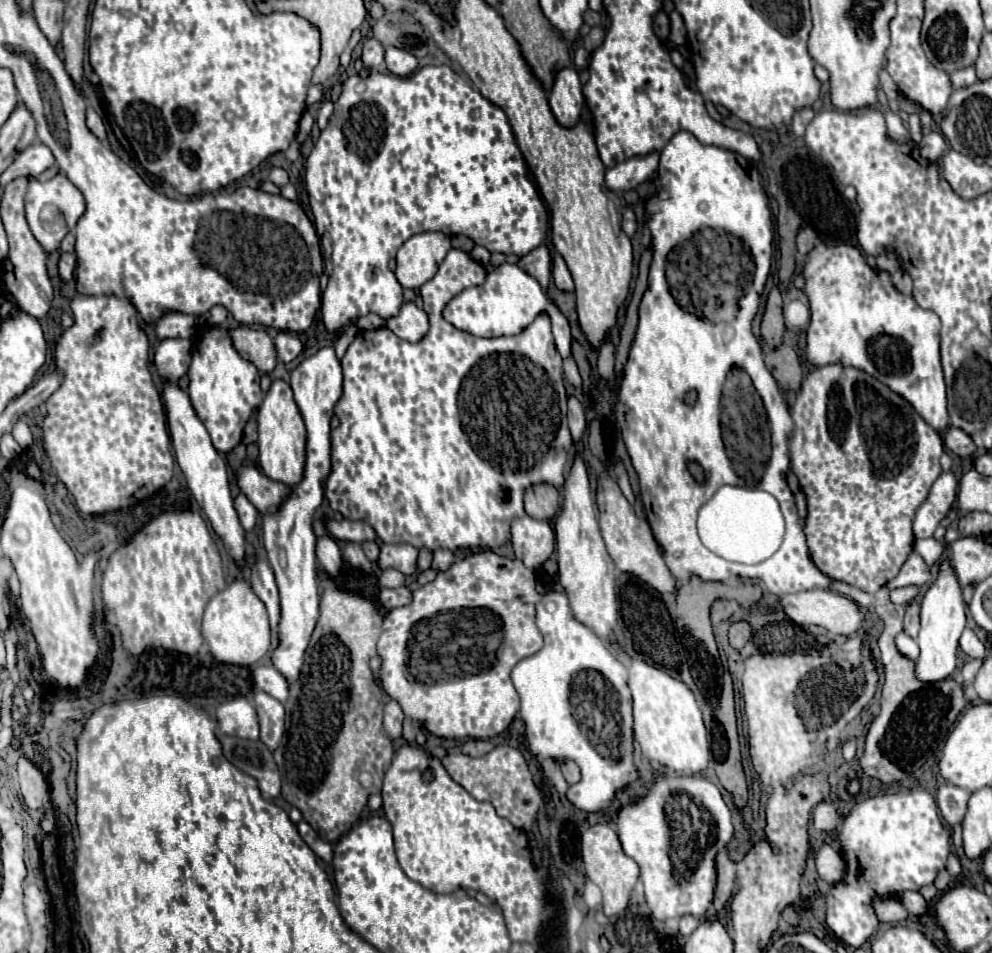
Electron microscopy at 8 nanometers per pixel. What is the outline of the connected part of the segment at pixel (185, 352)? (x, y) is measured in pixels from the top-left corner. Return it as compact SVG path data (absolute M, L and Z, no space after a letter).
M168 338L168 340L162 340L160 346L156 348L154 366L158 368L162 378L168 378L168 380L176 382L182 376L186 376L190 360L192 360L190 340Z

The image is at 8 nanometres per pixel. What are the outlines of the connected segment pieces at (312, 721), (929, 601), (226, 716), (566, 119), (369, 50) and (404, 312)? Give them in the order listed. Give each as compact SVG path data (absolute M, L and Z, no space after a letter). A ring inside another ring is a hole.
M328 586L320 598L320 618L312 640L306 650L304 670L296 684L290 686L290 696L286 706L286 732L280 746L274 750L276 764L282 774L282 796L286 802L296 806L304 820L318 832L318 836L334 844L342 834L346 834L358 820L360 812L368 804L368 796L380 792L384 772L390 766L394 744L384 732L382 710L384 710L384 690L380 680L370 668L370 658L378 654L376 642L382 630L384 614L380 614L376 602L368 600L356 590L344 590L338 586ZM364 718L364 730L358 730L356 720ZM368 772L372 776L372 786L360 784L360 774Z
M948 562L940 566L936 582L924 594L920 620L922 620L920 634L918 634L920 656L916 660L916 678L920 682L942 682L946 678L952 678L956 670L958 638L966 628L966 606L962 600L962 588Z
M234 698L224 702L216 710L218 730L228 736L238 736L246 740L258 740L258 720L256 710L246 698Z
M564 68L556 76L556 82L548 96L548 102L550 102L550 108L560 126L574 128L578 124L584 96L582 96L578 72L574 68Z
M368 38L364 42L364 52L362 52L362 62L366 68L376 68L384 62L384 46L376 38Z
M404 300L400 312L392 318L386 320L386 326L402 340L408 340L408 342L418 342L420 338L424 338L428 334L428 328L430 328L430 320L428 320L428 314L418 308L414 302L410 300Z

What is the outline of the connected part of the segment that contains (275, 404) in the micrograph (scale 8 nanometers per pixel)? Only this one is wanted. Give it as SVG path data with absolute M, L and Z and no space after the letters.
M286 380L272 382L258 410L258 448L260 448L260 458L258 458L260 466L268 478L288 486L292 486L292 482L300 482L300 474L304 472L306 430L300 410L292 396L292 388Z

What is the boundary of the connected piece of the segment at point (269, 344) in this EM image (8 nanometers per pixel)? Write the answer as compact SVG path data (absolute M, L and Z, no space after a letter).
M238 326L232 330L232 342L242 358L248 358L254 362L254 366L268 374L278 364L278 354L274 348L272 338L266 330L252 330L246 326Z

